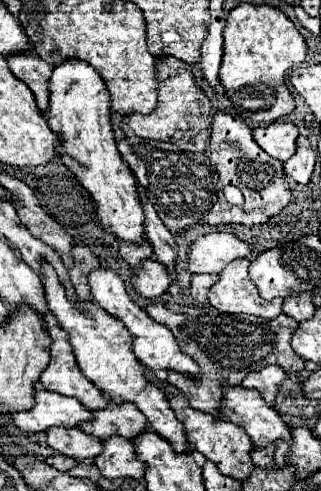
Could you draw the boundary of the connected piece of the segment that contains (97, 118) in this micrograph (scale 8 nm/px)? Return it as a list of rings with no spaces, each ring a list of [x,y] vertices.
[[[65,60],[55,66],[51,76],[51,100],[47,122],[61,140],[63,154],[73,158],[85,170],[71,170],[81,186],[91,194],[97,204],[99,224],[123,242],[139,244],[145,238],[145,214],[141,208],[137,180],[131,168],[117,152],[113,130],[109,124],[109,92],[105,82],[95,74],[95,68],[83,60]]]

